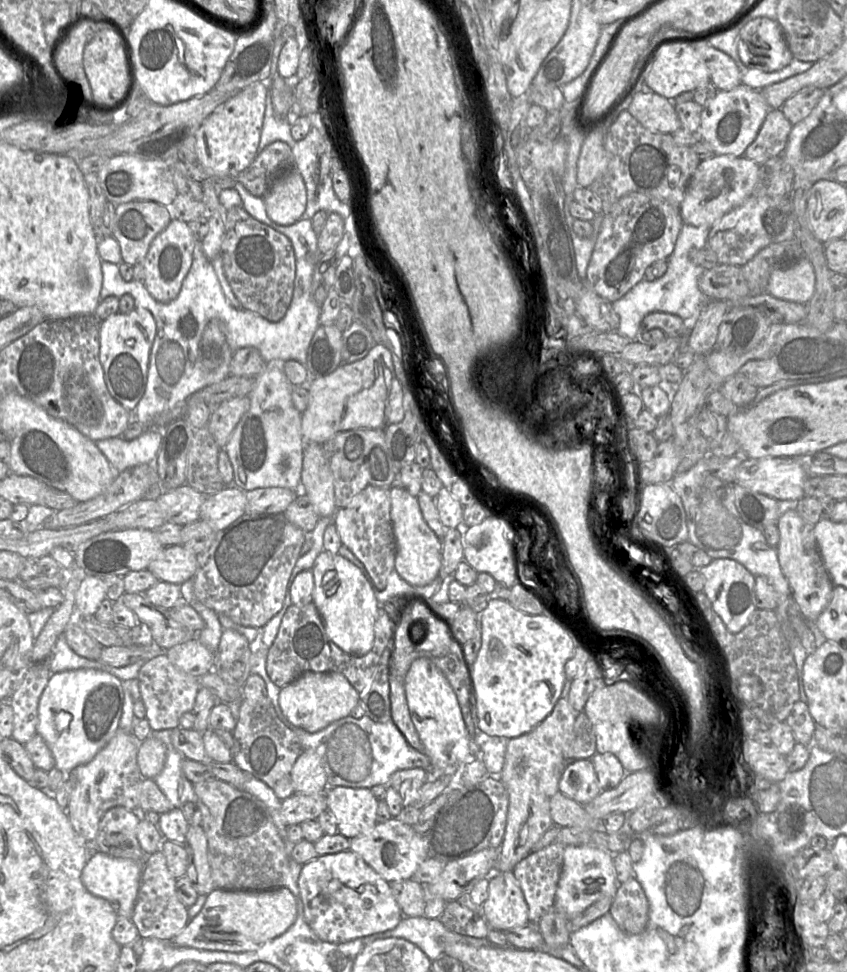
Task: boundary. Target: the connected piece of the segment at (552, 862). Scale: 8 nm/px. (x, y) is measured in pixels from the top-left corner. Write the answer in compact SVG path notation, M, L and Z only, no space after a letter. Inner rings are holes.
M552 843L531 851L512 870L528 906L528 924L538 924L554 905L565 847Z

